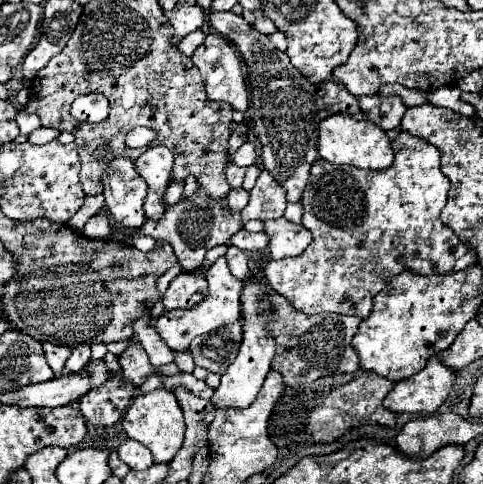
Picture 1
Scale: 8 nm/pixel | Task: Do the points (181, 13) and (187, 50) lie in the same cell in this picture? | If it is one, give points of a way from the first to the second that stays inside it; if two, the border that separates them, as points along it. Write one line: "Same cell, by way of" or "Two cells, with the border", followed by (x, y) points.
Two cells, with the border (178, 47), (182, 43), (182, 40), (184, 40), (184, 38), (188, 34), (191, 34), (196, 30), (204, 29)

